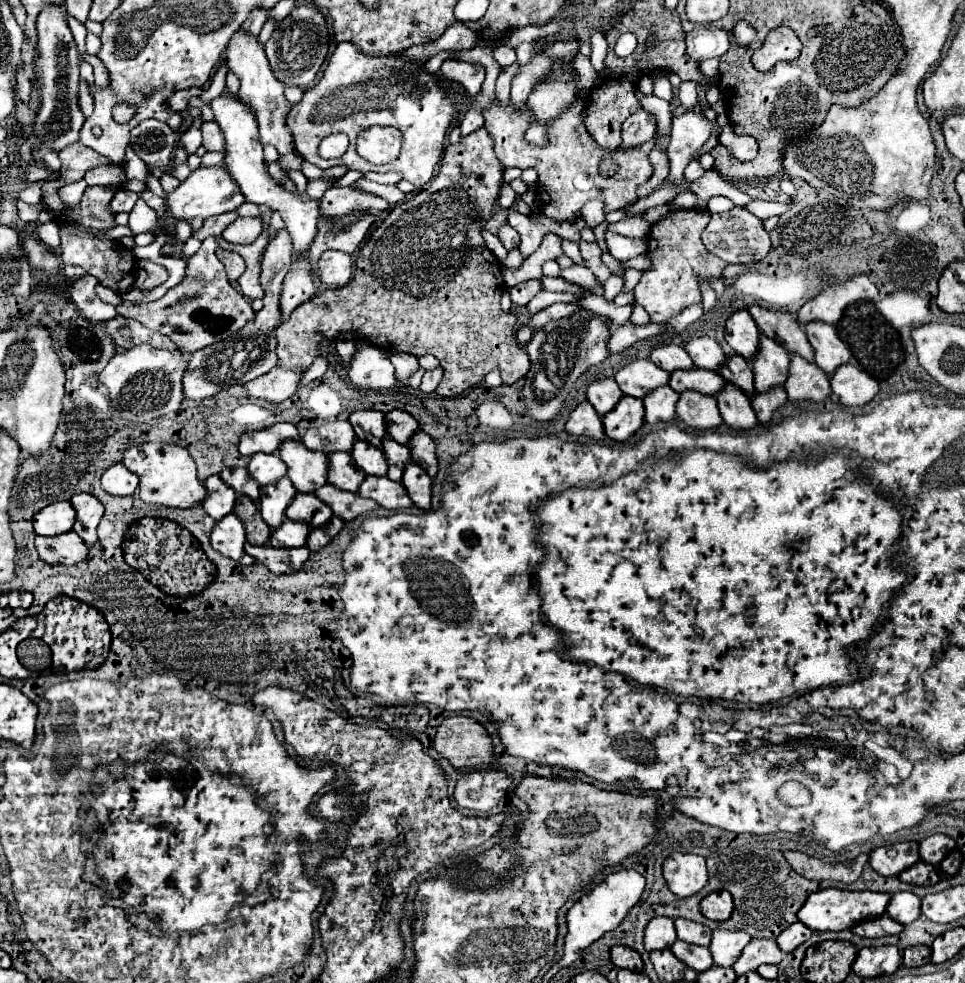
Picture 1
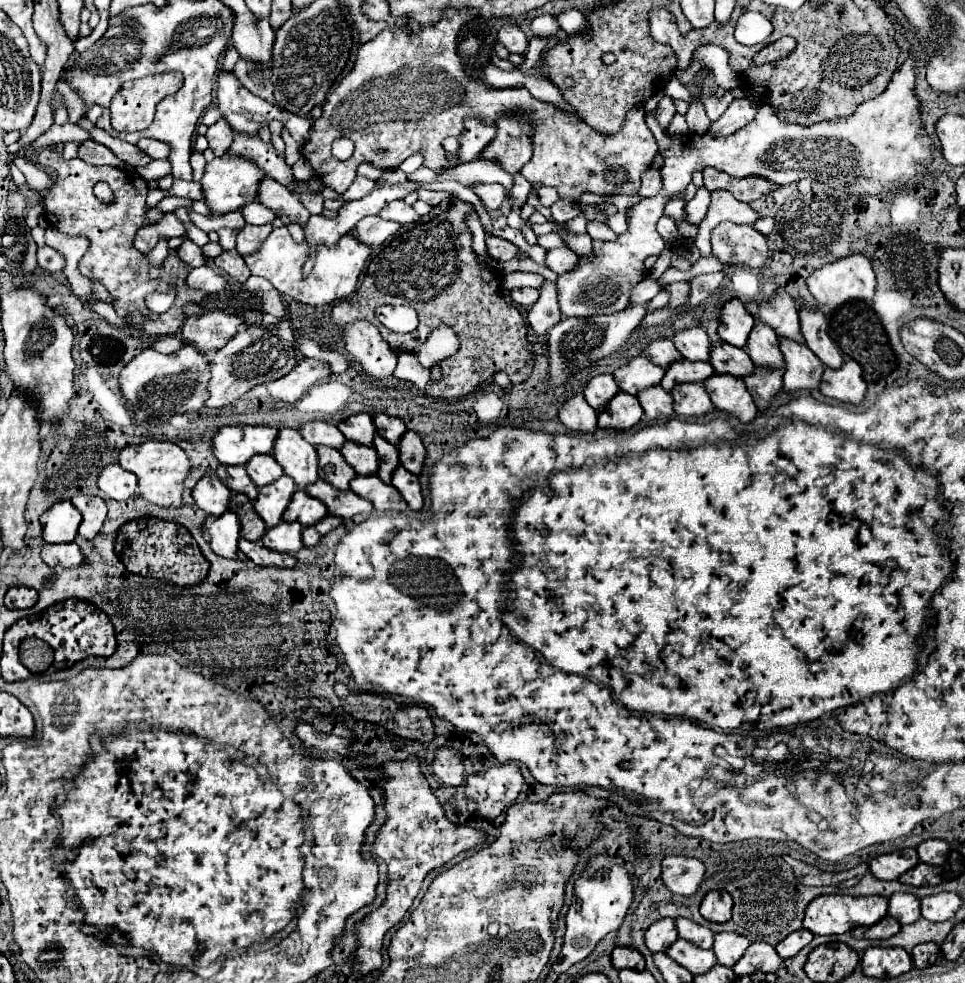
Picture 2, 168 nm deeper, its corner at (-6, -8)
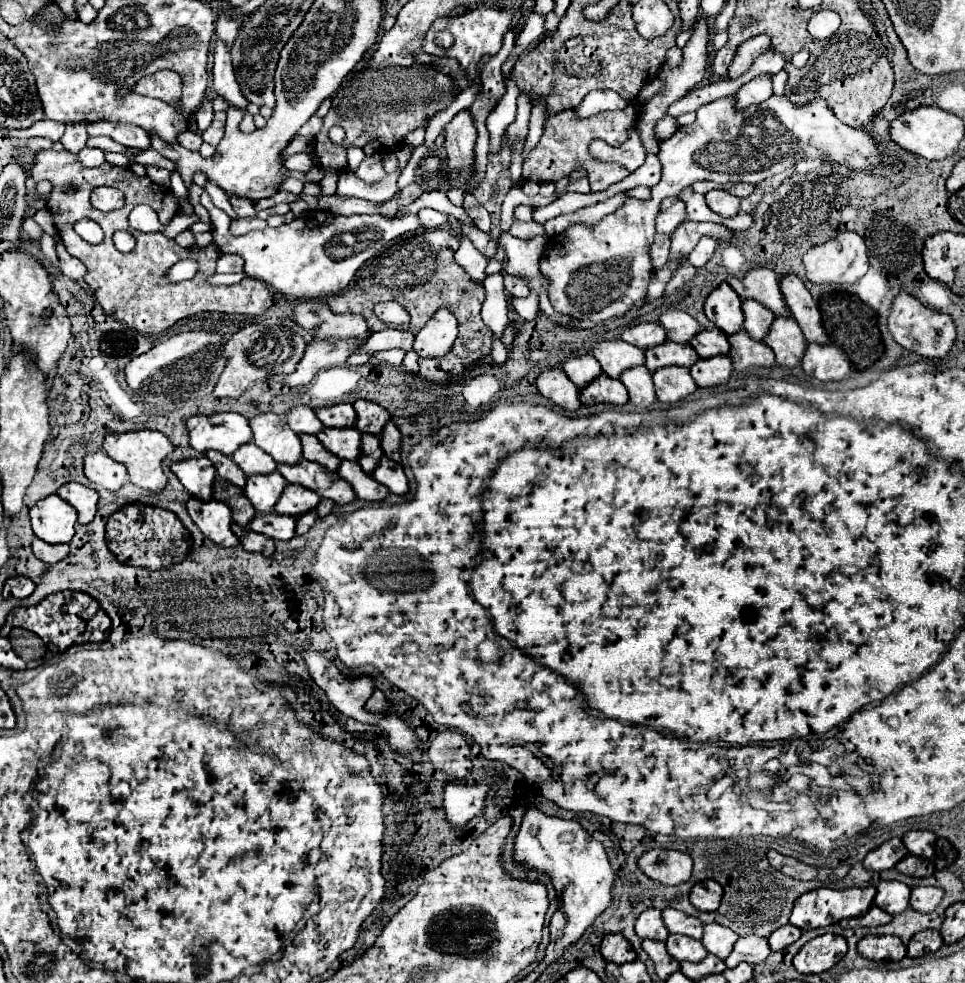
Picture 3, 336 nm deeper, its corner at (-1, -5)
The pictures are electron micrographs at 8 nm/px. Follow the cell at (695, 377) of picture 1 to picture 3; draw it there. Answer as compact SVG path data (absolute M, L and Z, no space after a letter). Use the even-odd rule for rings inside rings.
M668 340L666 344L660 344L658 348L646 350L646 364L644 366L654 374L656 370L668 368L668 366L690 368L698 360L700 360L700 356L694 352L694 348L682 346L682 344L674 344L674 342Z

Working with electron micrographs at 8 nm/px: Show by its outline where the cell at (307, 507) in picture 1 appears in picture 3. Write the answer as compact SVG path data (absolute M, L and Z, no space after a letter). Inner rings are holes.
M288 484L286 492L282 492L278 504L276 504L276 512L278 514L290 514L290 516L302 516L310 510L314 510L320 502L320 496L314 494L312 490L304 488L304 486L296 486L296 484Z

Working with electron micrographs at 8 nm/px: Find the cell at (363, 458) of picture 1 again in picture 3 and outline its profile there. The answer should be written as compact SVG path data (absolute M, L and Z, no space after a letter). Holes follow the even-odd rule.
M324 428L318 440L340 460L358 462L362 454L362 434L356 428Z

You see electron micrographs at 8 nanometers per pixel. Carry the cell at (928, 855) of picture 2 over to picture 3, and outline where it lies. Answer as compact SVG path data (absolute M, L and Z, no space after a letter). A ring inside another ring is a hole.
M914 830L914 832L906 832L902 842L906 844L908 852L914 856L924 856L924 858L932 858L934 856L934 842L936 842L936 834L928 832L928 830Z

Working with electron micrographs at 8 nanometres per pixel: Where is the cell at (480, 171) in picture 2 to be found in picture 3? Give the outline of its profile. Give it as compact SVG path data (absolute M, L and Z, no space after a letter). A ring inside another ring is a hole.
M516 84L510 88L506 86L506 94L500 98L498 106L492 110L492 114L486 120L486 128L490 132L490 150L488 150L488 158L496 156L502 144L502 136L506 132L506 126L510 122L514 122L516 116L516 98L518 98L518 88Z

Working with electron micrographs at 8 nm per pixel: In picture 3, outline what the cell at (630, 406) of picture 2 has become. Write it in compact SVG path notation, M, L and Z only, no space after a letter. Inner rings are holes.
M604 374L602 378L594 380L594 384L590 384L590 388L580 392L580 400L584 406L594 406L596 402L624 406L628 402L628 392L620 380L610 380Z

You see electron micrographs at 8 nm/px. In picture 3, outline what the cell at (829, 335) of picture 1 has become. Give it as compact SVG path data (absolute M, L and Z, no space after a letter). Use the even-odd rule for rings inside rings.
M788 274L780 280L780 290L806 340L812 344L828 344L828 334L822 326L818 304L810 296L802 280L796 274Z

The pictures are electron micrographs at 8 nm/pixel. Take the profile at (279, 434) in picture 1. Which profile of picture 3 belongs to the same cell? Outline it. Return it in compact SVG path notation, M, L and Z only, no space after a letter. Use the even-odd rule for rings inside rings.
M234 412L192 416L188 420L188 430L190 444L200 454L216 450L224 456L232 456L240 446L252 442L252 428L248 420Z

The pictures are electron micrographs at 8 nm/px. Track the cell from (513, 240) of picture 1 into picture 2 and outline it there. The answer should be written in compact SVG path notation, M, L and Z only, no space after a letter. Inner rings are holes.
M489 235L485 239L485 243L487 243L489 257L493 257L497 261L509 261L519 253L519 249L513 243L509 243L505 239L499 239L499 237L493 237L493 235Z

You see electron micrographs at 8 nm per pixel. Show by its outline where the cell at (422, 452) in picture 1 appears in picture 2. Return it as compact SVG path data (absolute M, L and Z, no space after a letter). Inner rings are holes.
M415 431L403 433L403 437L399 439L397 449L399 449L399 461L401 461L401 465L409 473L419 475L421 465L423 465L423 459L425 459L425 447L423 447L419 435Z

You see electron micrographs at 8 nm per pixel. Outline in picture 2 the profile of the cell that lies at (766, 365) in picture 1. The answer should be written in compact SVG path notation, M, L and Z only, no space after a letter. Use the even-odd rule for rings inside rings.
M755 323L745 351L759 367L785 367L783 353L779 351L779 335L767 323Z

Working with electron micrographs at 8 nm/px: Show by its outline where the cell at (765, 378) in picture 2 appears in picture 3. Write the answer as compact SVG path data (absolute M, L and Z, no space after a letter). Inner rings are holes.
M740 330L734 336L728 336L728 340L732 346L732 352L730 352L732 366L736 372L742 374L752 368L770 368L776 364L772 348L762 342L750 340L750 336L746 336L744 330Z

